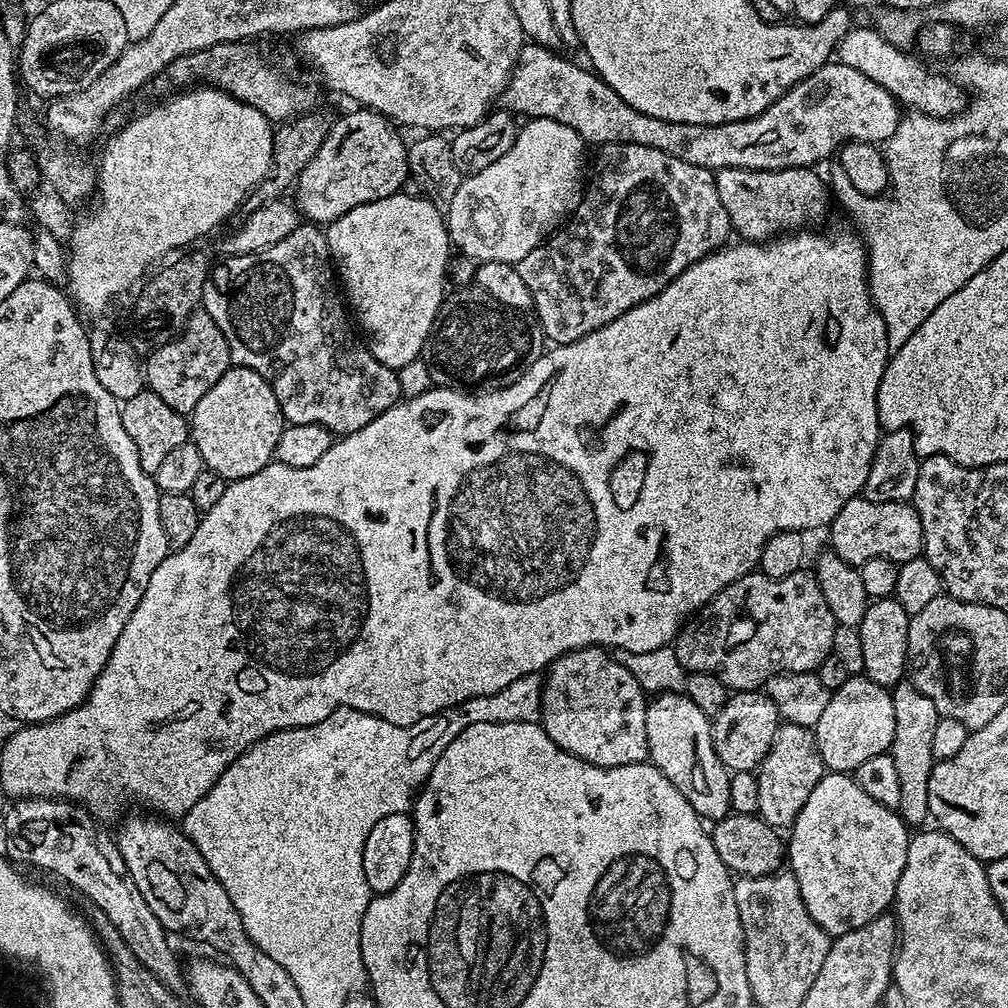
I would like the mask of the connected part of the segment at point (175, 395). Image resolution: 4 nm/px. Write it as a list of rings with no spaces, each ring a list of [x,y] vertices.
[[[202,310],[193,312],[187,328],[175,340],[153,347],[151,351],[148,365],[146,362],[142,368],[147,391],[158,394],[166,406],[185,414],[192,413],[202,394],[206,394],[232,364],[232,355],[222,330],[218,330],[218,322]]]

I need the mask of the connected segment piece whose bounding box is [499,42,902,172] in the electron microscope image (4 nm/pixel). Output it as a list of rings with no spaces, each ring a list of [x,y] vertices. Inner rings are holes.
[[[525,43],[520,51],[520,59],[512,70],[512,77],[501,94],[499,103],[507,111],[519,114],[524,118],[553,120],[562,122],[562,126],[570,126],[589,145],[601,144],[637,144],[662,150],[662,154],[670,154],[674,158],[682,158],[682,162],[690,162],[690,166],[703,168],[741,168],[742,170],[782,170],[783,168],[812,168],[819,160],[827,156],[835,157],[842,144],[852,140],[883,145],[898,130],[902,119],[902,108],[896,97],[892,96],[878,82],[866,78],[862,70],[854,70],[854,66],[846,66],[839,62],[824,64],[805,80],[799,80],[795,86],[778,102],[774,102],[762,114],[754,118],[746,118],[738,122],[725,124],[691,124],[690,122],[666,122],[662,118],[650,118],[650,114],[642,114],[642,110],[634,110],[610,86],[601,80],[595,72],[587,67],[579,68],[572,60],[540,44]]]

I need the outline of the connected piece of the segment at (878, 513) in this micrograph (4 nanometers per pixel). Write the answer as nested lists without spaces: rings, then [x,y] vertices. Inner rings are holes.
[[[863,495],[856,496],[830,523],[832,532],[831,551],[835,552],[842,562],[859,566],[870,562],[870,558],[886,558],[898,566],[910,562],[921,555],[924,550],[922,538],[922,522],[915,508],[908,502],[882,502],[875,504],[864,499]]]

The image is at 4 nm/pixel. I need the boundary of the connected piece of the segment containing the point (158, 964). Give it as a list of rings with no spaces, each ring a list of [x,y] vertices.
[[[41,796],[20,798],[8,808],[4,816],[4,848],[7,859],[13,865],[29,864],[32,868],[41,868],[44,872],[53,872],[60,880],[65,880],[82,895],[88,896],[106,918],[122,934],[126,946],[142,962],[166,990],[175,996],[183,997],[190,985],[185,969],[180,968],[180,960],[172,949],[169,933],[154,916],[134,879],[127,870],[126,862],[113,837],[100,834],[98,821],[87,808],[63,798],[47,800]]]

